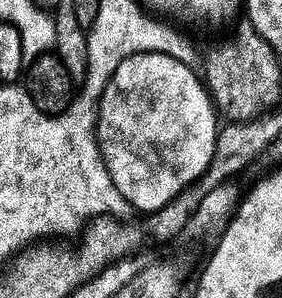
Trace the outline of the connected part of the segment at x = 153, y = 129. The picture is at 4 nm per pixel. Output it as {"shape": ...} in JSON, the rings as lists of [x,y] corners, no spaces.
{"shape":[[[168,54],[127,58],[99,99],[97,137],[117,192],[143,216],[158,213],[201,180],[217,152],[221,115],[204,79]]]}

